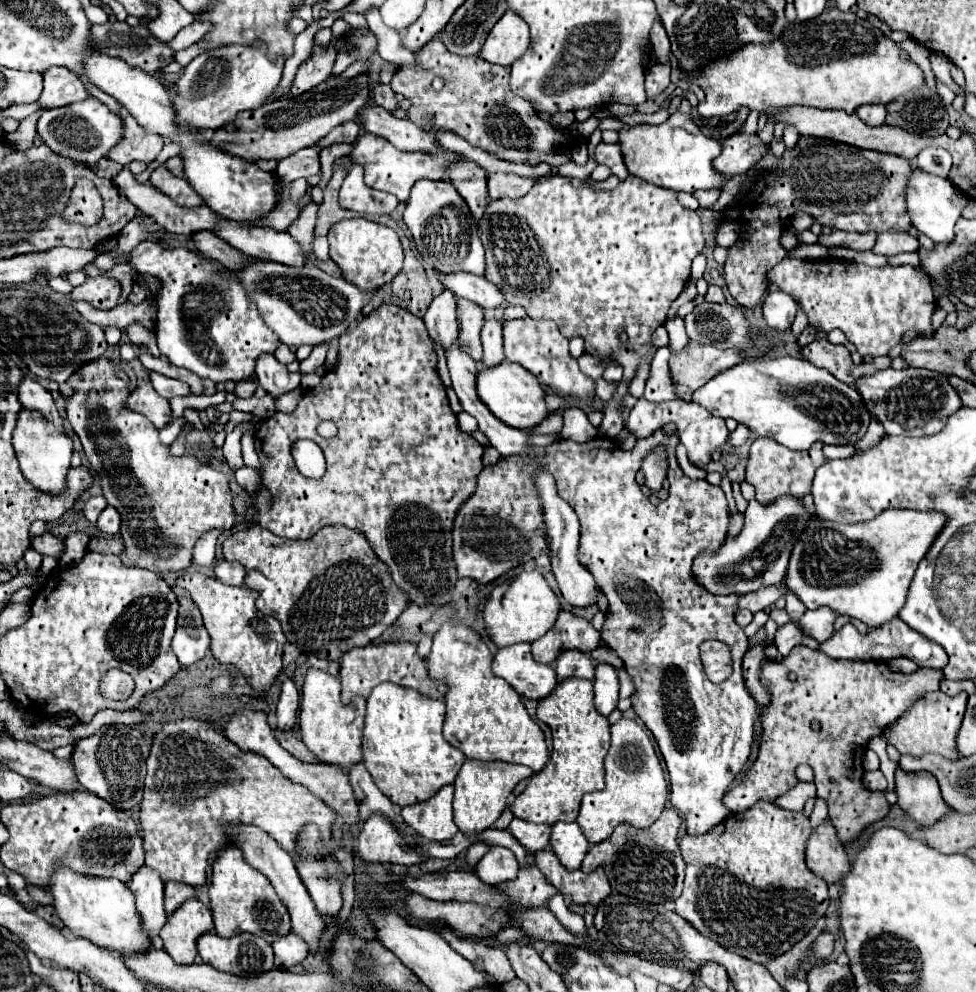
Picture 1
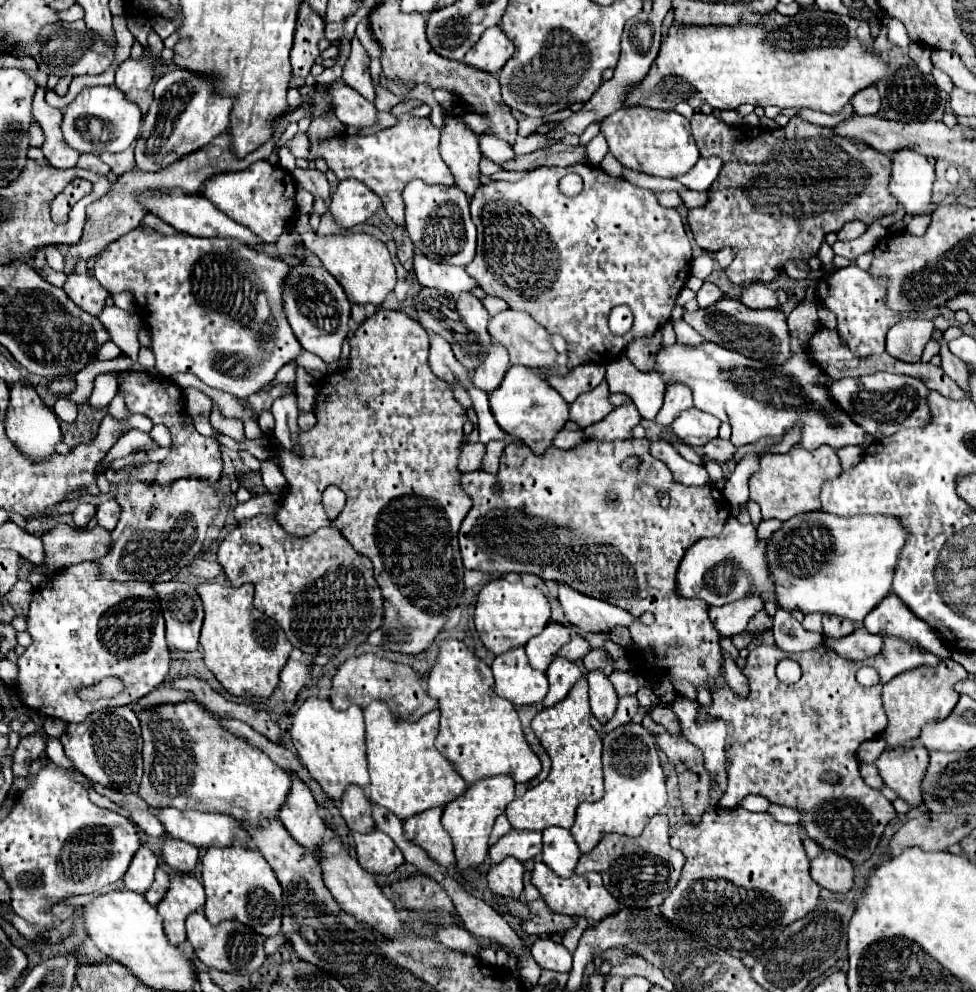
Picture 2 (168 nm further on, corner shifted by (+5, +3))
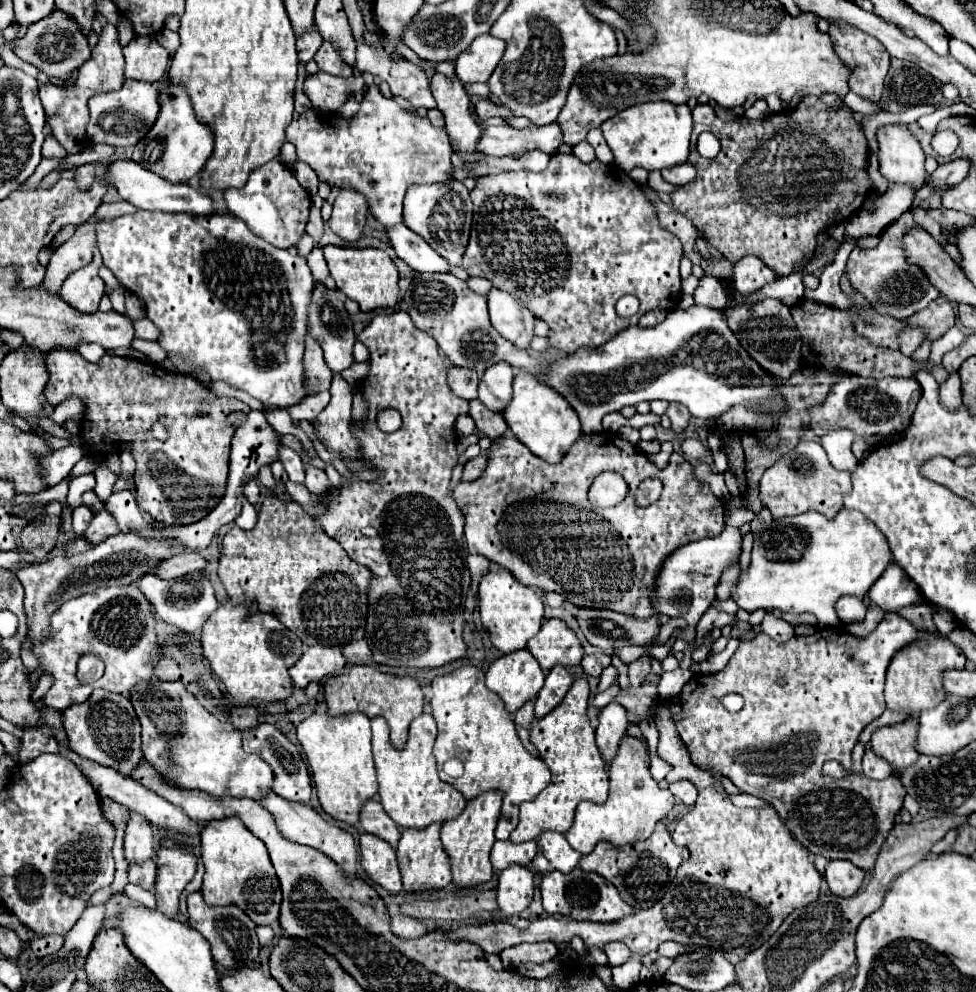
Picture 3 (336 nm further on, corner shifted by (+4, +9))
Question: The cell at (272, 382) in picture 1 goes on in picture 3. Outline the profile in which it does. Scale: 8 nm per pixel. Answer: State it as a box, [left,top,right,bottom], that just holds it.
[301,450,329,494]

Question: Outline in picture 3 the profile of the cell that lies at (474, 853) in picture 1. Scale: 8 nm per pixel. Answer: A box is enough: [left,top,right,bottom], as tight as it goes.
[431,664,551,840]

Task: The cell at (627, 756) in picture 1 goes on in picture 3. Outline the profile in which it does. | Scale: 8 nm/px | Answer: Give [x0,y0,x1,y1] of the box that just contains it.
[565,734,675,854]

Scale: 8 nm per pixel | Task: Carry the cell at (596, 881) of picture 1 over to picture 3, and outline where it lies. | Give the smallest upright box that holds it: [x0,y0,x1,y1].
[541,868,633,922]

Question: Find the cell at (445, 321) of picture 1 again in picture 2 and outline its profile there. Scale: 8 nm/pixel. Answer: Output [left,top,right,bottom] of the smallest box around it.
[430,334,470,388]

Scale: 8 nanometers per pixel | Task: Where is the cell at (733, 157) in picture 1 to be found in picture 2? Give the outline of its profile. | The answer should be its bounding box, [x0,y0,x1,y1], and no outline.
[676,156,722,192]

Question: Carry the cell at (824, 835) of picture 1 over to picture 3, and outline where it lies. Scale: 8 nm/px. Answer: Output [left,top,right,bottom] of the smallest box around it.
[825,860,865,896]

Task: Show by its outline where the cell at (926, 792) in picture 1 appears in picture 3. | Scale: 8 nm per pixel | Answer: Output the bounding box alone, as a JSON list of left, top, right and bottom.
[871,718,919,774]

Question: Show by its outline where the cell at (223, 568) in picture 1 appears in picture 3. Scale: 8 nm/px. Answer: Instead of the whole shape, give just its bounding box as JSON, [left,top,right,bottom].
[157,552,209,578]

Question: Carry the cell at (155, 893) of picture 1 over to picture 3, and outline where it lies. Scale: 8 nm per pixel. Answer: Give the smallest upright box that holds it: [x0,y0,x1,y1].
[123,812,157,864]

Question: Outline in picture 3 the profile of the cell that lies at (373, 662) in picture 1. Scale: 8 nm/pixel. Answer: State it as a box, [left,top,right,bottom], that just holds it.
[325,664,423,748]

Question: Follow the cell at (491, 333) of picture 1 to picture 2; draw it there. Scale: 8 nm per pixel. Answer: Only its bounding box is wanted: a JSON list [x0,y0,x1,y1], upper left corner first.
[472,342,510,392]

